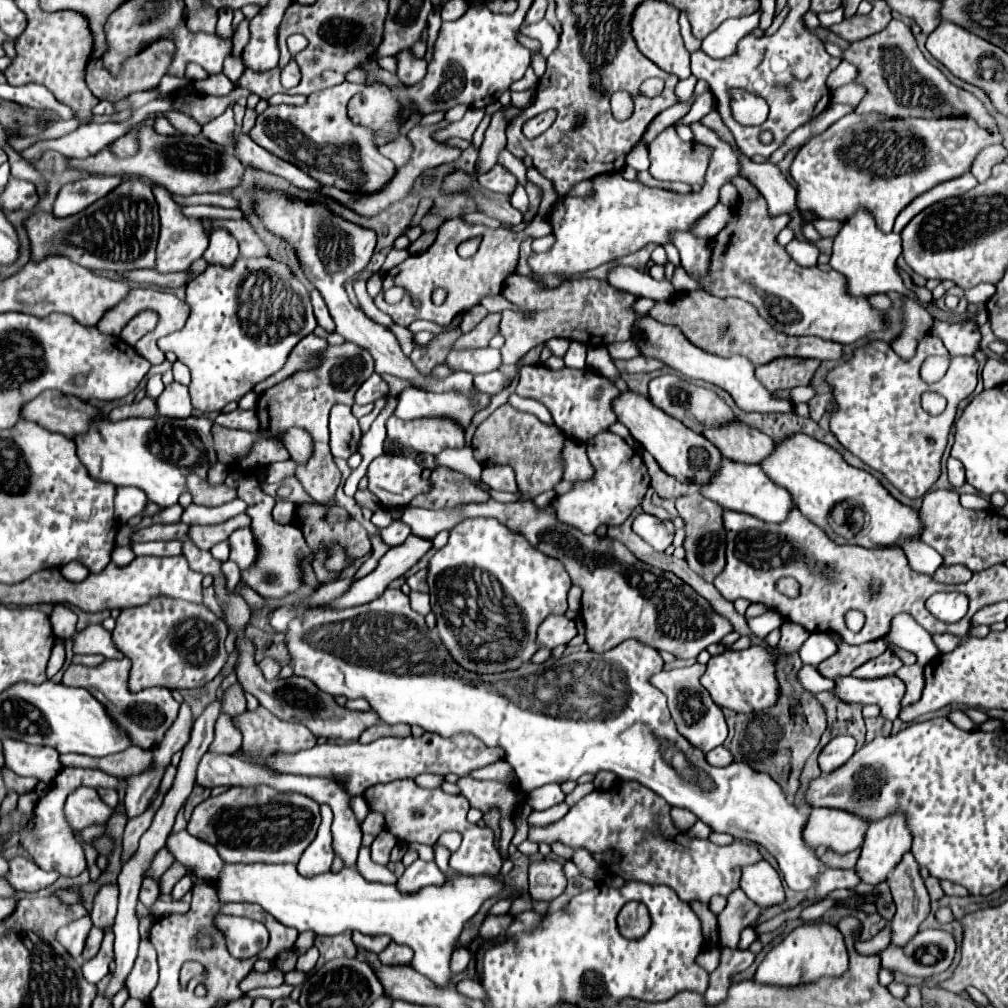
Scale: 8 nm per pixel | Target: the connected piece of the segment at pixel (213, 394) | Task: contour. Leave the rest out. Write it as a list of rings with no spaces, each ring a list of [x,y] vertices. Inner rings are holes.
[[[239,256],[231,268],[209,266],[203,274],[187,284],[185,302],[189,306],[187,324],[179,332],[161,338],[159,348],[163,352],[175,352],[177,360],[189,366],[191,402],[193,408],[205,414],[219,412],[225,404],[241,400],[257,382],[281,370],[289,350],[293,350],[301,338],[317,328],[307,288],[289,272],[285,264],[273,262],[271,258]]]

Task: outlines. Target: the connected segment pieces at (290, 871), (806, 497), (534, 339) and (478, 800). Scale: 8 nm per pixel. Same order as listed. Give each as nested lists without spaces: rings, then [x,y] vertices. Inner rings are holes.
[[[255,862],[255,864],[223,864],[223,872],[213,882],[217,886],[217,896],[223,902],[249,902],[249,904],[259,904],[263,906],[265,912],[269,912],[275,920],[279,920],[285,926],[291,926],[299,932],[303,930],[313,930],[315,934],[341,934],[341,932],[351,932],[359,930],[363,934],[387,934],[391,936],[393,942],[405,944],[413,950],[413,962],[411,966],[431,978],[435,984],[449,986],[451,970],[449,970],[449,958],[455,950],[455,940],[461,934],[463,924],[477,914],[479,906],[501,892],[501,882],[489,878],[489,876],[447,876],[447,882],[443,886],[427,886],[415,894],[401,894],[401,890],[395,884],[383,884],[383,882],[367,882],[357,870],[343,868],[339,874],[319,874],[317,878],[305,878],[297,872],[295,864],[265,864],[265,862]]]
[[[793,434],[793,436],[787,436],[787,438],[775,442],[775,446],[777,446],[777,450],[773,450],[773,454],[769,454],[769,458],[765,458],[765,462],[759,464],[761,470],[765,470],[765,474],[777,486],[789,490],[793,504],[801,510],[801,514],[805,518],[809,518],[813,524],[817,524],[819,528],[823,528],[823,532],[833,542],[859,544],[865,548],[901,546],[907,538],[923,534],[919,514],[913,508],[897,502],[883,488],[883,484],[869,472],[849,466],[843,460],[843,456],[829,444],[823,444],[807,434]],[[845,500],[855,502],[863,510],[863,516],[865,516],[863,528],[857,534],[851,534],[849,538],[839,536],[829,524],[833,508]]]
[[[511,274],[505,280],[501,294],[515,306],[521,306],[521,310],[533,310],[531,320],[513,310],[501,312],[501,334],[505,336],[505,346],[501,348],[503,364],[515,364],[531,348],[551,338],[577,340],[587,346],[607,346],[611,342],[629,340],[629,326],[633,326],[633,312],[629,308],[635,302],[635,296],[609,286],[605,280],[585,276],[569,278],[561,282],[561,286],[541,290],[541,286],[533,286],[529,276]]]
[[[471,776],[461,778],[457,786],[473,808],[487,812],[491,806],[497,806],[501,810],[501,852],[507,856],[507,846],[515,834],[513,816],[517,814],[517,804],[523,800],[519,788],[493,780],[473,780]]]

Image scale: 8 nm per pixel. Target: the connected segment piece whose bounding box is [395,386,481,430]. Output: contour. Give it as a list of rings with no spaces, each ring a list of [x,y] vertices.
[[[413,386],[405,388],[399,396],[399,406],[395,416],[401,420],[417,420],[417,418],[449,418],[457,422],[463,430],[469,428],[473,416],[481,410],[473,410],[469,406],[469,398],[457,392],[423,392]]]

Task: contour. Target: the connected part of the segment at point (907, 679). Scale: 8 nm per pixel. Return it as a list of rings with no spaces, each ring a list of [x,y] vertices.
[[[913,664],[913,666],[903,666],[899,670],[899,678],[907,684],[907,692],[905,692],[905,698],[903,698],[903,706],[909,706],[909,704],[915,704],[919,698],[921,698],[921,692],[923,692],[923,668]]]

